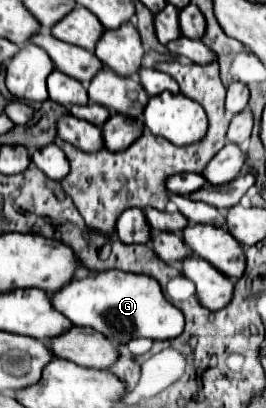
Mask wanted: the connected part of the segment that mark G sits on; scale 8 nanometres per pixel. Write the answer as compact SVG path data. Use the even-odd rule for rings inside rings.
M98 271L94 277L86 275L80 279L72 279L66 287L56 291L52 295L54 307L64 313L74 325L80 327L92 327L112 339L116 345L126 345L130 339L146 337L152 341L164 341L164 339L176 339L184 331L184 315L178 307L174 307L162 293L160 283L150 275L138 275L138 273L126 273L126 271Z

